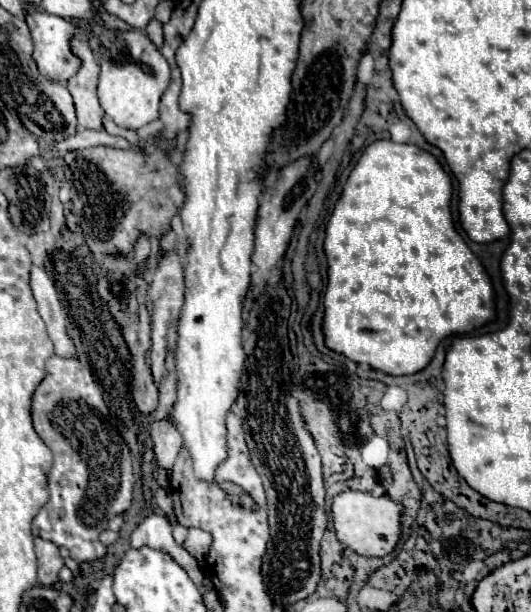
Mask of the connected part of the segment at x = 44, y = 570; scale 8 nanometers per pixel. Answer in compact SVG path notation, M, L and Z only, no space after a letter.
M35 539L35 553L37 553L37 573L39 573L39 583L41 585L55 585L59 581L59 571L63 569L65 561L59 555L59 547L51 541L45 539Z

